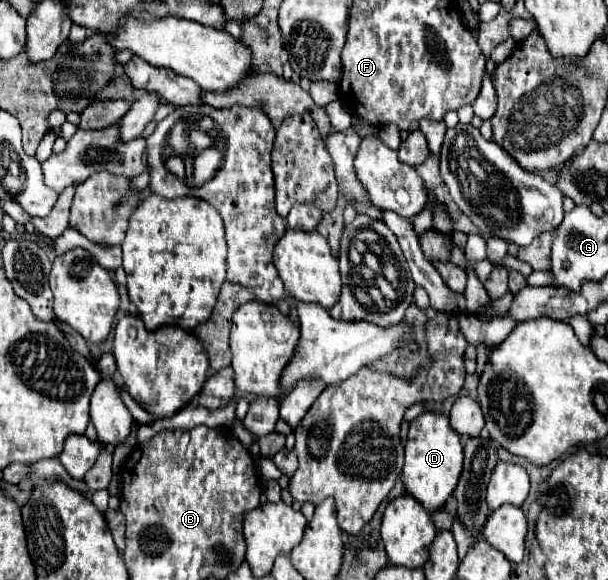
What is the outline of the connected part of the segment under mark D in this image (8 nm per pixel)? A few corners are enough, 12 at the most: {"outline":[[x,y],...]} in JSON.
{"outline":[[425,411],[405,443],[405,491],[437,511],[455,491],[463,445]]}

